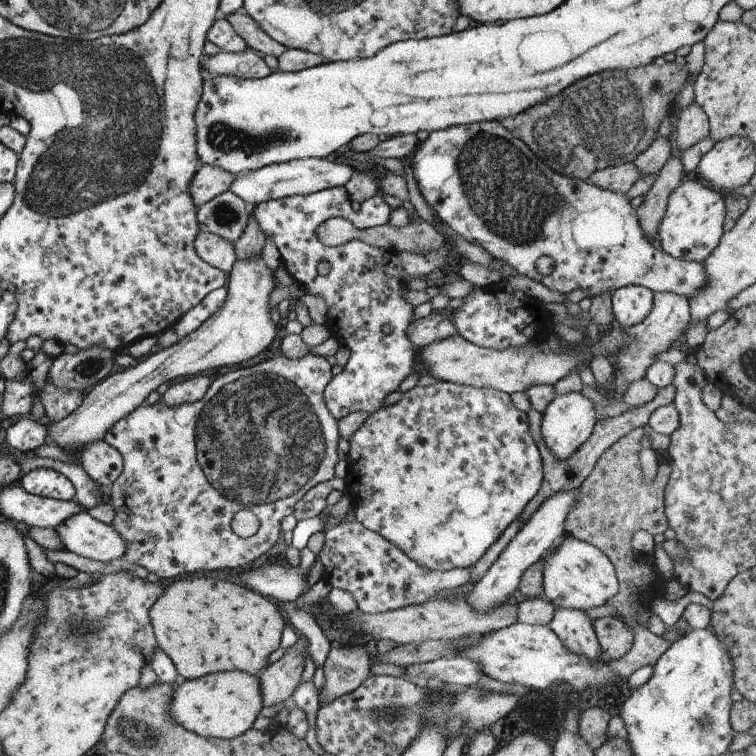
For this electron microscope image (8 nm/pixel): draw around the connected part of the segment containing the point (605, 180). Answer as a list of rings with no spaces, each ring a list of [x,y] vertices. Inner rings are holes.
[[[632,162],[606,167],[606,170],[599,168],[590,174],[589,182],[604,190],[626,194],[640,177],[640,170]]]

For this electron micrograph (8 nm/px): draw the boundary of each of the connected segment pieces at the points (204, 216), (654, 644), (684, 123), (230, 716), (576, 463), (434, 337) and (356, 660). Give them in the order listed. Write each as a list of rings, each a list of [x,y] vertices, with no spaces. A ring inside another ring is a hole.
[[[223,192],[198,207],[198,228],[222,236],[235,243],[244,232],[249,218],[249,206],[234,192]]]
[[[640,622],[632,626],[632,633],[632,648],[623,656],[625,660],[632,661],[634,666],[632,670],[638,670],[643,666],[654,666],[672,644],[671,641],[648,631],[647,627],[640,626]]]
[[[693,102],[680,112],[675,130],[677,146],[685,151],[709,136],[708,116],[696,102]]]
[[[242,670],[210,673],[202,678],[183,680],[172,696],[170,716],[186,730],[204,736],[231,739],[244,734],[264,707],[260,678]]]
[[[673,384],[664,388],[659,388],[652,402],[638,406],[638,408],[634,408],[634,410],[626,410],[626,412],[620,414],[620,416],[598,419],[590,438],[588,438],[576,452],[572,452],[572,454],[568,456],[568,458],[564,458],[564,460],[556,458],[556,456],[554,456],[554,454],[552,454],[545,446],[544,438],[542,438],[542,414],[534,407],[532,407],[532,410],[528,410],[527,414],[528,420],[530,420],[530,432],[532,432],[532,438],[534,438],[534,442],[536,442],[536,446],[538,446],[538,450],[540,450],[542,456],[543,479],[540,490],[538,490],[536,496],[527,504],[526,508],[524,508],[523,512],[520,514],[522,516],[520,520],[525,523],[528,518],[542,506],[542,502],[544,502],[546,498],[550,498],[552,494],[558,494],[558,492],[570,492],[572,488],[578,488],[582,482],[590,476],[590,473],[594,470],[594,466],[596,466],[596,462],[600,460],[600,456],[602,456],[610,446],[617,440],[620,440],[625,434],[628,434],[631,430],[643,428],[646,424],[649,424],[649,415],[651,415],[654,410],[658,407],[673,404],[675,392],[676,388],[674,388]]]
[[[433,312],[424,318],[414,319],[407,331],[408,338],[419,351],[457,333],[452,319],[442,316],[440,312]]]
[[[351,636],[354,644],[330,649],[323,668],[326,682],[320,690],[320,707],[356,690],[371,674],[366,644],[356,642],[356,637]]]

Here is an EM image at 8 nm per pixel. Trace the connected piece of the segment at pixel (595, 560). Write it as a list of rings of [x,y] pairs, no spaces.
[[[566,534],[543,557],[544,596],[556,608],[587,611],[608,603],[610,598],[618,594],[619,580],[614,564],[602,549],[586,540],[578,540],[578,538]]]

